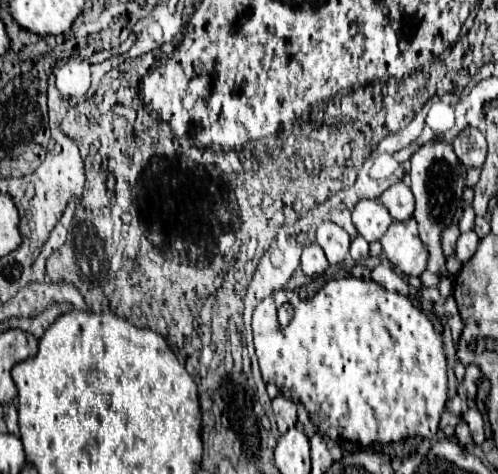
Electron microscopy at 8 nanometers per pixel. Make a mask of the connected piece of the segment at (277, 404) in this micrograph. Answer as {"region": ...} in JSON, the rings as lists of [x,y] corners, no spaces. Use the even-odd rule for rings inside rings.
{"region":[[[276,396],[272,400],[274,406],[274,416],[276,416],[276,424],[280,434],[284,434],[288,428],[292,428],[296,424],[296,406],[290,400],[284,400],[282,396]]]}

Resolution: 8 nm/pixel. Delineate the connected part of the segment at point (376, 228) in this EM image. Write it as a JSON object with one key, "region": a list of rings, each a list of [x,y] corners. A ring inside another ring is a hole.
{"region":[[[360,200],[352,210],[352,222],[366,242],[380,240],[392,218],[378,200]]]}

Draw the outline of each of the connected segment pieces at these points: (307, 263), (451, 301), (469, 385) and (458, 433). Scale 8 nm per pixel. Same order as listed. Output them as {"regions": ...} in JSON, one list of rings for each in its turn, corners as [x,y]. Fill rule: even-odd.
{"regions":[[[[312,242],[304,248],[302,252],[302,262],[300,262],[302,270],[306,276],[318,276],[318,274],[324,274],[324,270],[328,268],[328,260],[324,256],[324,250]]],[[[453,295],[449,296],[445,304],[441,307],[434,307],[434,311],[438,316],[449,316],[459,313],[458,306]]],[[[468,364],[466,366],[466,376],[464,376],[464,388],[466,388],[466,392],[468,392],[468,396],[474,400],[476,398],[476,392],[478,392],[478,386],[480,386],[480,382],[482,382],[482,370],[478,368],[478,366],[474,366],[474,364]]],[[[461,419],[461,421],[455,427],[454,435],[459,441],[458,443],[461,446],[465,446],[467,443],[469,443],[472,440],[469,427],[467,423],[464,421],[464,419]]]]}

